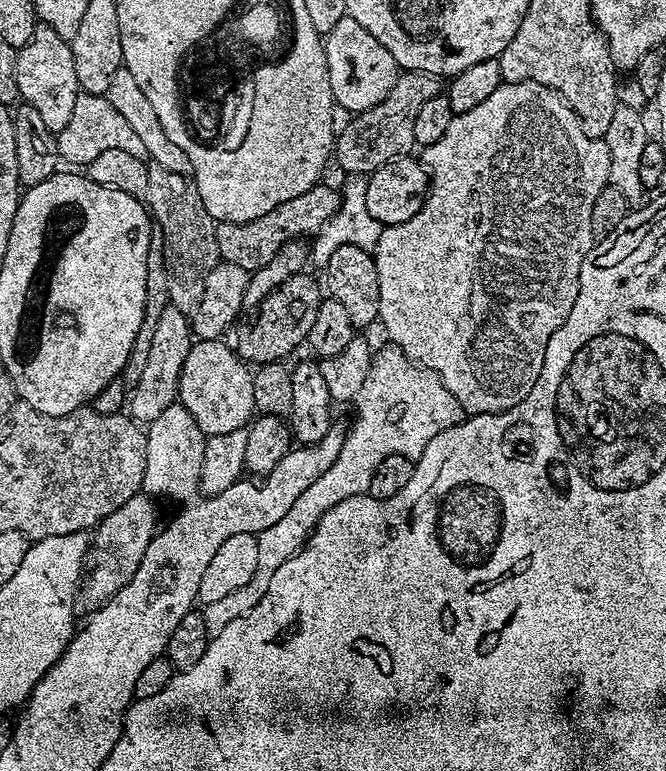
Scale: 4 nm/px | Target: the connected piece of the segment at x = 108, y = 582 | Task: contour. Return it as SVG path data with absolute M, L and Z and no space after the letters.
M147 494L135 496L96 525L90 536L91 567L82 580L82 600L89 604L89 609L95 610L105 604L126 586L126 582L130 582L130 578L134 578L142 554L146 554L146 546L150 546L158 531L156 504L157 501Z

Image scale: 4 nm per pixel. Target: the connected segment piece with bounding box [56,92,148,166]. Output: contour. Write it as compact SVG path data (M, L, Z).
M81 92L74 102L70 122L66 122L56 141L60 159L68 166L86 166L94 162L94 158L98 158L98 154L102 154L105 150L126 150L126 154L134 154L134 158L148 160L148 151L142 138L138 138L138 133L132 129L130 122L126 122L126 118L122 118L122 114L114 110L107 95L95 96L89 92Z

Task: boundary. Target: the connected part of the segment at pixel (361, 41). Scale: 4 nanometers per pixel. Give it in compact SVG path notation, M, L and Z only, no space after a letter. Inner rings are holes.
M345 14L342 22L337 22L334 30L323 37L323 41L326 70L330 74L330 90L337 105L353 114L365 112L378 106L378 102L390 94L398 69L390 50L386 50L386 46L382 46L382 42L378 42L370 30L364 29L360 23L354 22L354 18Z

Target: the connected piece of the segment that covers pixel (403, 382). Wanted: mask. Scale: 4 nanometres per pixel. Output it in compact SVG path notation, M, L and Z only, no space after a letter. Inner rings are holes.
M384 342L381 348L375 349L372 369L370 374L366 374L366 382L362 382L362 390L358 390L354 407L356 417L352 420L352 428L350 424L347 429L338 462L334 462L322 478L314 478L314 482L310 482L310 487L297 498L294 506L290 506L286 518L274 522L274 526L256 536L258 570L254 570L254 578L250 578L242 590L234 590L234 594L226 594L226 598L218 602L203 605L202 615L209 637L216 636L229 622L234 622L234 618L242 618L258 606L262 594L266 594L266 586L270 586L270 578L274 578L274 570L308 543L309 534L328 510L346 498L367 493L374 470L378 470L378 465L385 458L405 456L413 462L419 460L422 450L426 450L427 444L437 434L450 430L450 426L458 426L462 419L460 404L452 399L438 374L415 364L398 345L391 342Z

